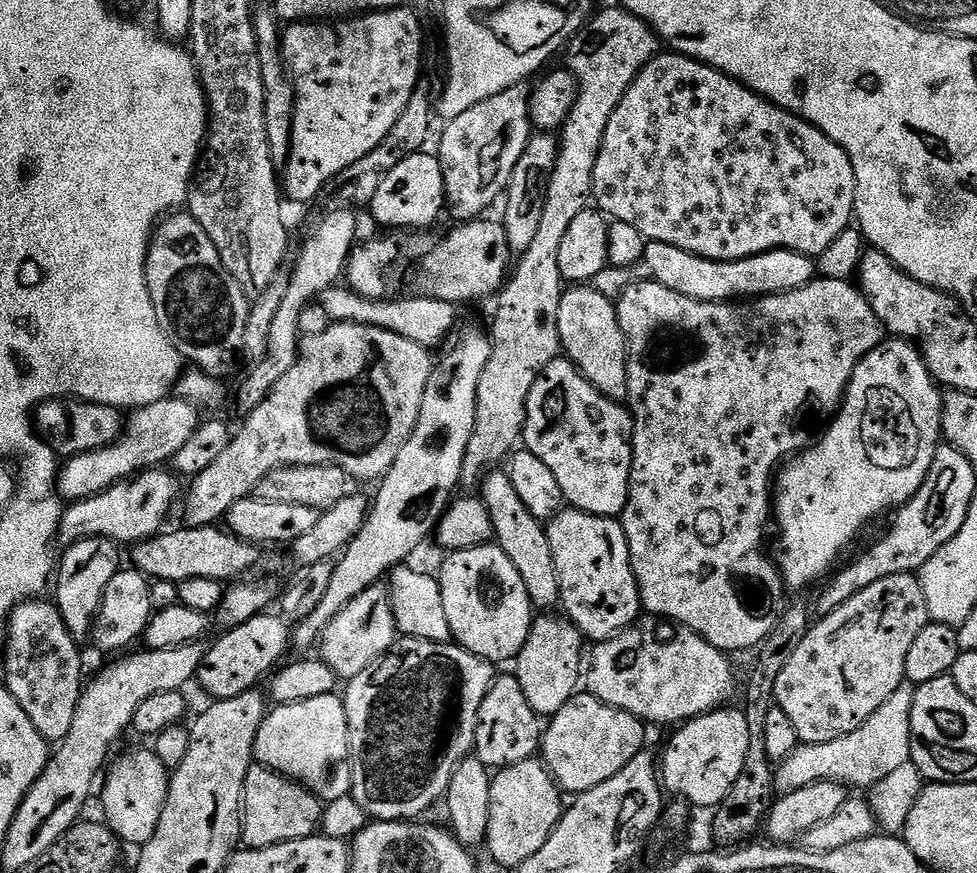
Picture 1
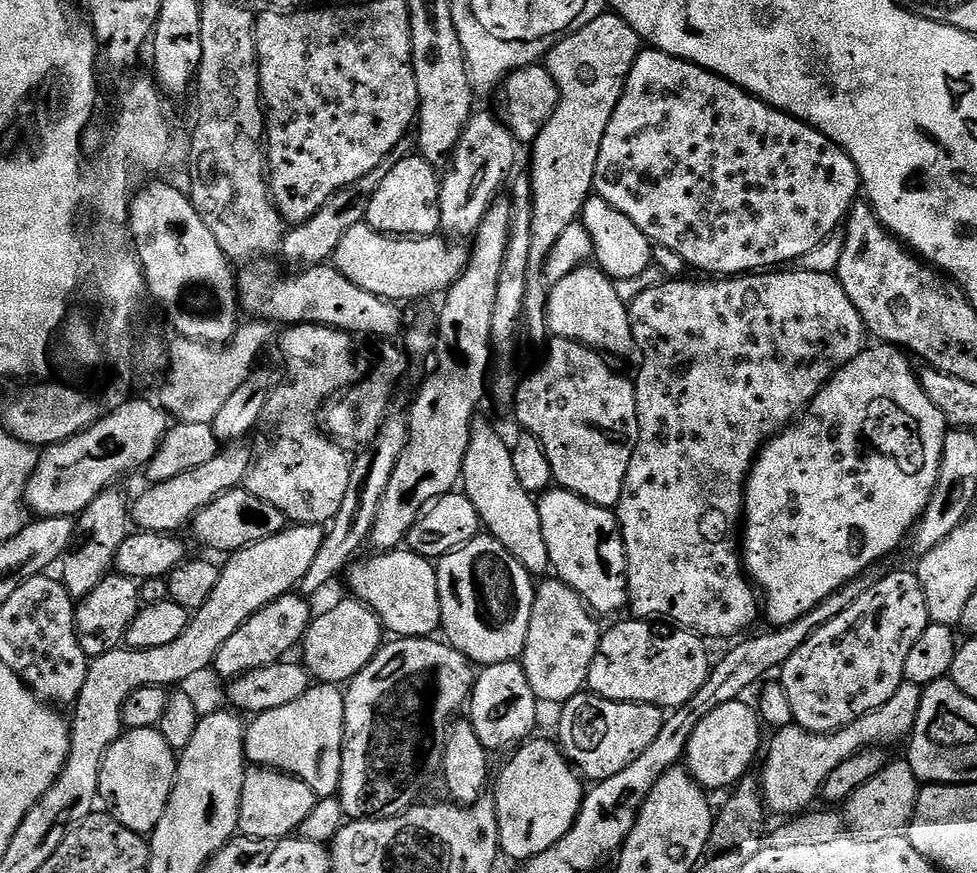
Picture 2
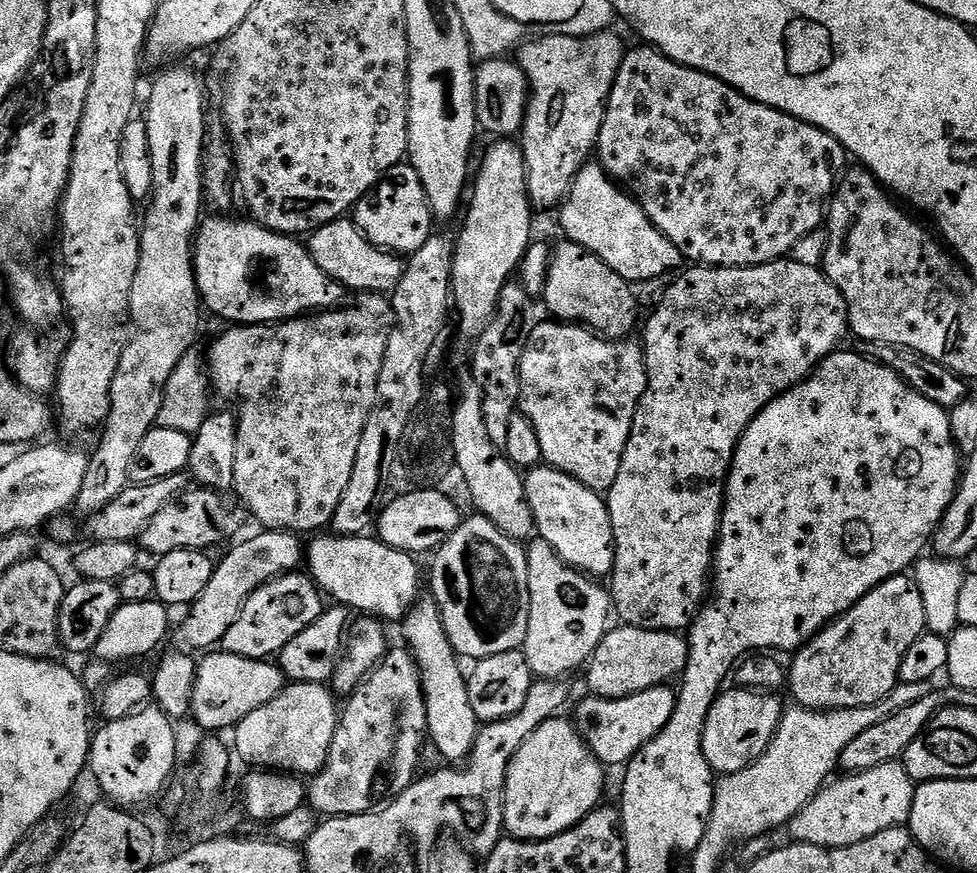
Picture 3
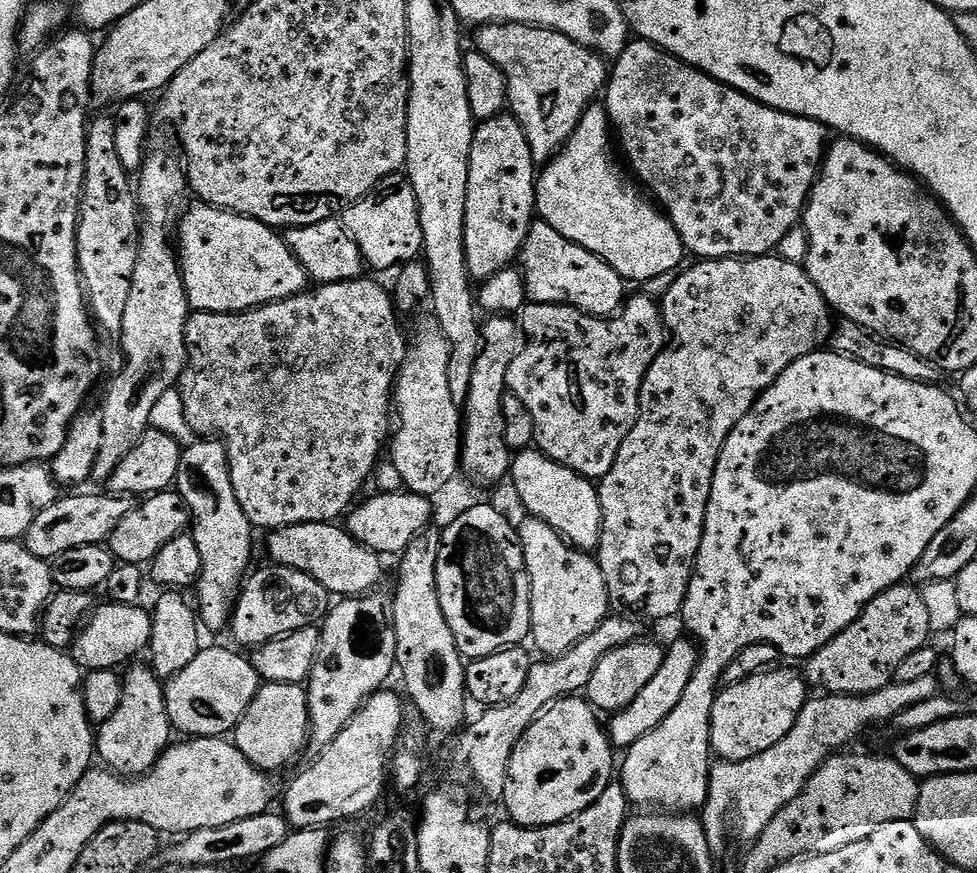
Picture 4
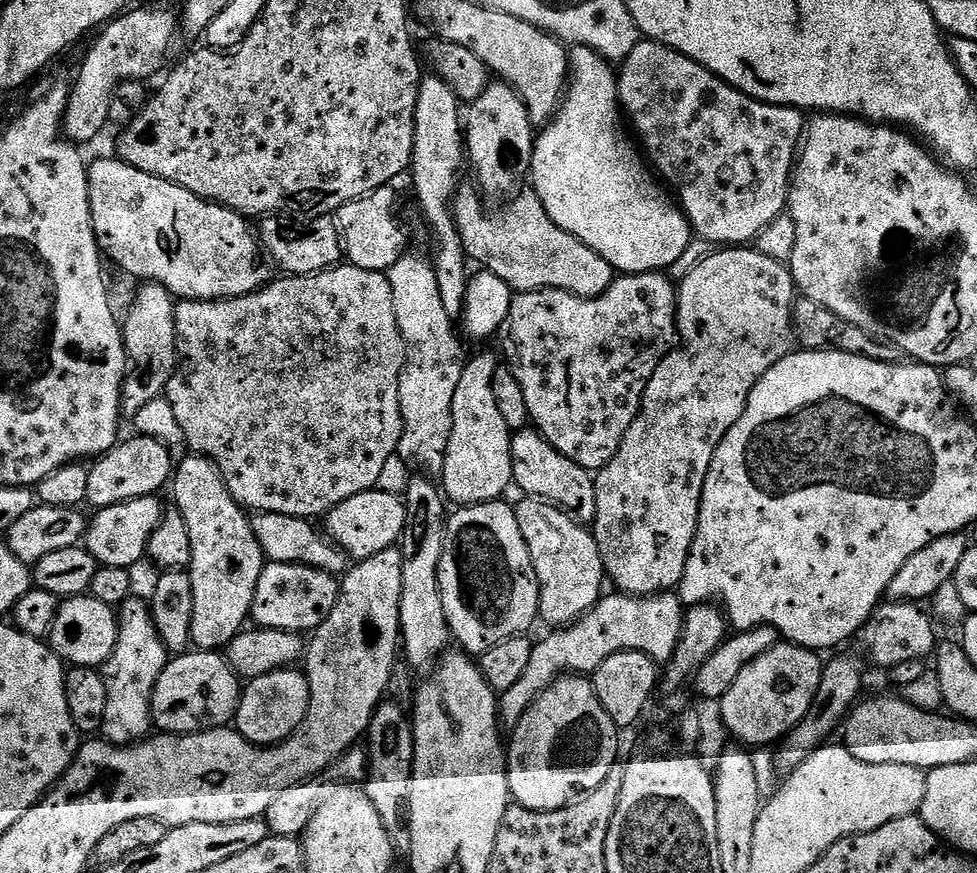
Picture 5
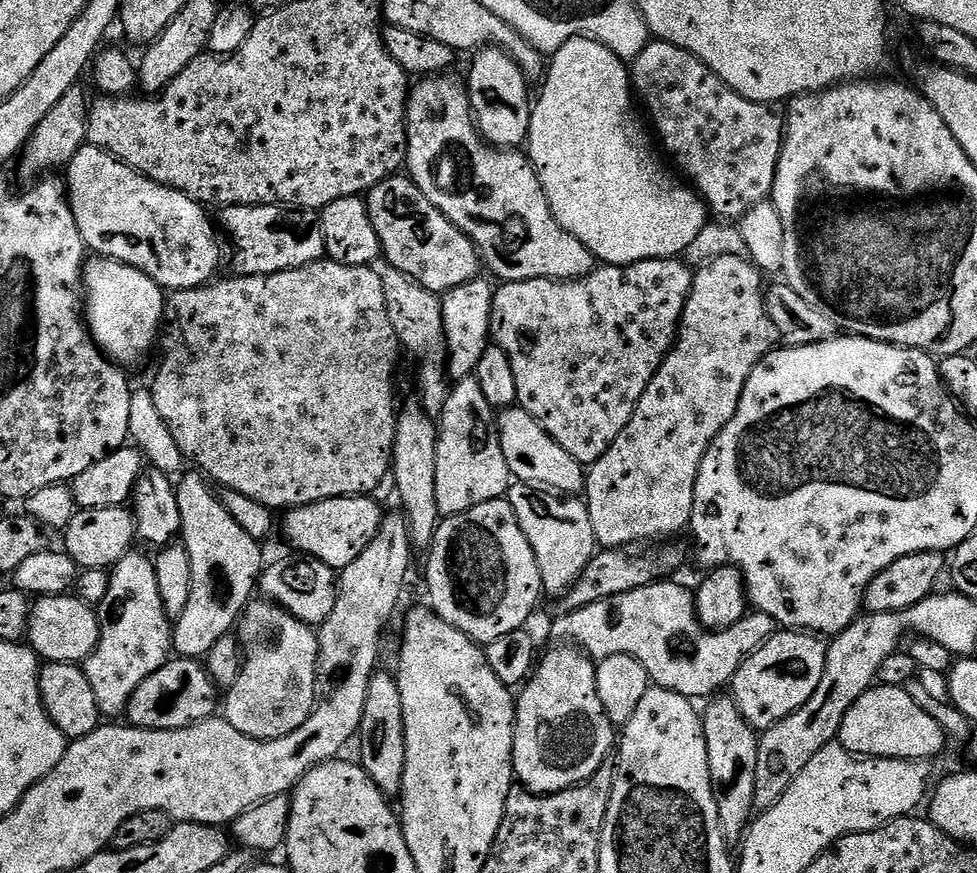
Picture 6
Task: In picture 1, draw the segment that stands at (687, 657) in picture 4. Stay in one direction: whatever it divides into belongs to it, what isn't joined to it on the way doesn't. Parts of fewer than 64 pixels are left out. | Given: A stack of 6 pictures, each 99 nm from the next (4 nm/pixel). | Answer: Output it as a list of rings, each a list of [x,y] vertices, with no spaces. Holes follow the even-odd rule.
[[[594,695],[571,696],[566,706],[551,717],[543,729],[542,763],[565,793],[588,792],[614,778],[618,770],[622,770],[639,752],[645,751],[644,728],[645,721],[626,710],[604,704]]]

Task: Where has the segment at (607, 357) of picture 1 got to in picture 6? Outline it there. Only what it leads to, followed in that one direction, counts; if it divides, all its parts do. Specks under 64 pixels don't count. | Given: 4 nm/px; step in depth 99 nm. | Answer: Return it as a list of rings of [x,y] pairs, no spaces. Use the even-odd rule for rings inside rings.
[[[452,74],[429,76],[421,79],[417,84],[420,85],[417,88],[415,85],[408,93],[407,175],[416,183],[418,190],[422,190],[422,194],[426,194],[426,198],[430,198],[430,202],[434,202],[434,206],[438,206],[438,210],[442,210],[442,214],[446,214],[446,218],[450,218],[450,222],[454,222],[454,226],[458,226],[458,230],[462,230],[462,234],[466,234],[476,243],[476,249],[480,251],[487,271],[489,268],[497,276],[497,281],[500,282],[510,280],[580,280],[583,276],[590,275],[593,268],[597,267],[598,261],[596,257],[593,256],[590,250],[586,250],[586,246],[582,246],[582,242],[578,242],[578,238],[574,238],[574,234],[567,232],[556,221],[554,214],[550,210],[550,202],[542,190],[542,182],[538,178],[536,167],[533,166],[527,155],[520,150],[497,148],[485,140],[484,135],[480,133],[479,128],[476,126],[475,116],[472,115],[467,87],[461,81],[459,84],[452,77]]]

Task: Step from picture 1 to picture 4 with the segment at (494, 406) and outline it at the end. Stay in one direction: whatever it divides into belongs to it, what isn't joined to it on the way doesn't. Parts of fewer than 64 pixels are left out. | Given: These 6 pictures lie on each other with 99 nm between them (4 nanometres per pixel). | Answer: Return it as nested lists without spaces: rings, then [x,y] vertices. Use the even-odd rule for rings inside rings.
[[[485,24],[477,27],[475,32],[475,51],[486,54],[486,58],[490,58],[490,62],[494,62],[494,66],[498,66],[498,70],[502,70],[506,78],[508,108],[522,126],[526,142],[530,142],[532,159],[537,165],[547,164],[568,143],[582,114],[599,97],[596,95],[605,91],[610,75],[605,57],[582,46],[577,40],[566,38],[566,34],[530,24]]]

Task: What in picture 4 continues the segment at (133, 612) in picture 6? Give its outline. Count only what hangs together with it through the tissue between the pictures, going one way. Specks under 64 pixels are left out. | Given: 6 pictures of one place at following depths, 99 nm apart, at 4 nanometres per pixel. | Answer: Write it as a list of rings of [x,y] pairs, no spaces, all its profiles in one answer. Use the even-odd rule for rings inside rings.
[[[148,666],[131,668],[127,669],[128,673],[126,671],[123,673],[122,702],[118,702],[118,710],[114,710],[114,718],[106,718],[106,722],[99,725],[98,731],[95,733],[95,751],[98,753],[99,759],[101,756],[105,760],[103,763],[116,775],[135,778],[144,776],[158,762],[164,749],[173,743],[174,729],[166,710],[165,685],[160,677]]]

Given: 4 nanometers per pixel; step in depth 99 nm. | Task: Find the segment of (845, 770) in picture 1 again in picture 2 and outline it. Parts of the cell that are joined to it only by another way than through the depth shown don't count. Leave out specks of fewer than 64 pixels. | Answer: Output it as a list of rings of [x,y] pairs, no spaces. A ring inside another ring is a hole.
[[[905,682],[900,685],[894,698],[890,698],[890,702],[850,722],[850,726],[839,728],[837,732],[808,732],[799,726],[779,729],[773,735],[776,737],[768,748],[764,773],[759,773],[758,776],[767,811],[777,812],[777,817],[780,818],[799,816],[809,811],[815,805],[812,803],[815,802],[816,796],[818,800],[821,795],[826,778],[830,778],[830,770],[834,770],[834,766],[846,762],[846,758],[858,754],[864,748],[888,746],[891,740],[903,741],[911,733],[918,718],[921,691],[921,685]]]

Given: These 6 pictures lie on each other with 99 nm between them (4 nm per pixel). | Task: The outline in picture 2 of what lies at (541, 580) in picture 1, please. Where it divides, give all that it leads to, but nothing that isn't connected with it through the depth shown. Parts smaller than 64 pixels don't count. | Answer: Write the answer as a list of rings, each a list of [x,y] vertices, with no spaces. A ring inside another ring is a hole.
[[[483,418],[473,420],[460,475],[462,491],[470,498],[470,502],[474,502],[474,510],[478,510],[483,531],[502,542],[502,546],[506,546],[506,550],[518,558],[520,565],[533,578],[543,577],[550,568],[550,550],[546,550],[546,538],[542,538],[542,518],[538,518],[538,503],[533,493],[526,491],[522,482],[518,482],[509,441],[504,441],[496,433],[490,421]]]

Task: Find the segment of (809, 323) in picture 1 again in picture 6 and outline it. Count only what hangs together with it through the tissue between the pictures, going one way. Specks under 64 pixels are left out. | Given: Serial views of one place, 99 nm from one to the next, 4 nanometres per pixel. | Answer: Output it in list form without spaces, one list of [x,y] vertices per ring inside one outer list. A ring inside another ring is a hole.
[[[727,256],[726,258],[711,260],[709,264],[703,265],[695,273],[692,289],[684,307],[684,316],[680,319],[680,330],[676,337],[676,343],[672,345],[671,352],[664,359],[664,365],[658,370],[658,374],[654,374],[650,386],[646,386],[646,394],[642,394],[626,430],[622,430],[622,434],[618,434],[618,438],[614,438],[610,450],[606,450],[606,454],[602,454],[602,458],[598,458],[598,462],[594,462],[587,469],[586,503],[590,510],[590,526],[594,526],[596,542],[601,549],[618,548],[624,550],[629,546],[636,546],[632,544],[644,544],[647,540],[660,542],[665,538],[675,537],[672,536],[675,532],[680,532],[683,528],[685,531],[691,525],[692,511],[694,510],[694,486],[698,482],[698,470],[702,466],[702,458],[708,447],[714,442],[714,438],[718,438],[718,434],[724,429],[726,422],[730,422],[730,418],[734,418],[734,414],[738,410],[738,402],[742,398],[744,387],[754,370],[754,366],[758,366],[758,362],[762,362],[762,358],[769,356],[778,344],[776,326],[768,313],[766,283],[764,284],[763,279],[765,280],[765,277],[760,269],[751,260],[742,256]]]

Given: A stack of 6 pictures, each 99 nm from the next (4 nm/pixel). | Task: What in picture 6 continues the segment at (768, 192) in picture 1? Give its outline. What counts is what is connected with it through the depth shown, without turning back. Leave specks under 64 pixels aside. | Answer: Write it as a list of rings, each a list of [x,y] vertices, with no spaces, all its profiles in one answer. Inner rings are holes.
[[[653,39],[648,43],[642,54],[631,61],[630,75],[639,103],[644,103],[652,115],[651,127],[662,148],[664,143],[663,151],[672,155],[671,163],[687,177],[709,209],[720,215],[717,217],[728,222],[739,221],[771,197],[786,127],[785,117],[781,113],[779,116],[775,107],[742,98],[742,94],[726,86],[726,82],[722,82],[722,78],[718,78],[718,74],[710,71],[694,54],[665,40]]]

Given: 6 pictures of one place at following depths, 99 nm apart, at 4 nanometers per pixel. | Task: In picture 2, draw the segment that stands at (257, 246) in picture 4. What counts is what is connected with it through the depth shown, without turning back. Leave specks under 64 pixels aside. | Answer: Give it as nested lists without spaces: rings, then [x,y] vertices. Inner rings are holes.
[[[260,258],[238,276],[238,304],[244,308],[252,318],[275,321],[280,326],[294,324],[321,324],[327,328],[337,328],[340,332],[357,334],[365,332],[368,336],[396,336],[402,332],[400,328],[399,303],[384,300],[378,294],[370,294],[370,290],[362,290],[362,286],[354,286],[350,278],[343,276],[335,266],[327,263],[318,264],[315,267],[305,267],[303,270],[293,271],[293,276],[280,276],[278,269],[272,265],[273,261],[268,258]]]

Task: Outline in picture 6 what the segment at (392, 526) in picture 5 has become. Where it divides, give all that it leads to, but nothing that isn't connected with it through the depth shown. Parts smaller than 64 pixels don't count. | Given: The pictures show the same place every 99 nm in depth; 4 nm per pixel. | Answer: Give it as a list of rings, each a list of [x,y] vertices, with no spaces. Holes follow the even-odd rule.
[[[371,495],[339,496],[301,508],[289,508],[283,513],[284,520],[282,516],[284,536],[300,551],[297,553],[342,570],[350,566],[350,562],[354,562],[354,558],[358,558],[358,554],[362,554],[370,542],[374,542],[374,536],[384,521],[385,509],[380,509],[372,499]]]

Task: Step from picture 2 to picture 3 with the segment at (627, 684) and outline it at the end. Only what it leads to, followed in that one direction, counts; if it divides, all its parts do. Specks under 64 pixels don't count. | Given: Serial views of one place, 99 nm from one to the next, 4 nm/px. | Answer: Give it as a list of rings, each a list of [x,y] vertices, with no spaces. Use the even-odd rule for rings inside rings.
[[[613,627],[594,650],[586,665],[587,691],[604,700],[621,700],[630,694],[650,690],[683,677],[688,661],[688,641],[680,632],[659,632],[653,628]]]

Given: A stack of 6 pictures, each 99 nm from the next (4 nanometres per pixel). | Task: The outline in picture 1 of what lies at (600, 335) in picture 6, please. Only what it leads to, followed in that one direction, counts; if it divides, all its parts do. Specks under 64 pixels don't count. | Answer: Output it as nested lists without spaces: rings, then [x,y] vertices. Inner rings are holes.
[[[567,358],[550,362],[540,372],[538,382],[530,386],[530,398],[526,402],[526,422],[522,437],[523,447],[534,454],[554,474],[565,501],[579,512],[595,516],[620,518],[628,504],[628,487],[632,469],[632,435],[635,422],[631,411],[623,403],[604,396],[576,369]]]

